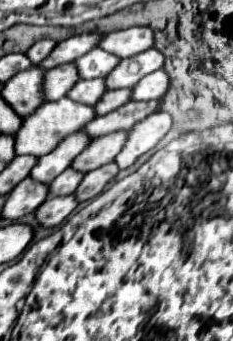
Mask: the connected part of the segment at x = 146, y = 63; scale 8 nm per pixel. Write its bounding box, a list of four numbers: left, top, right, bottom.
[105,50,163,88]

